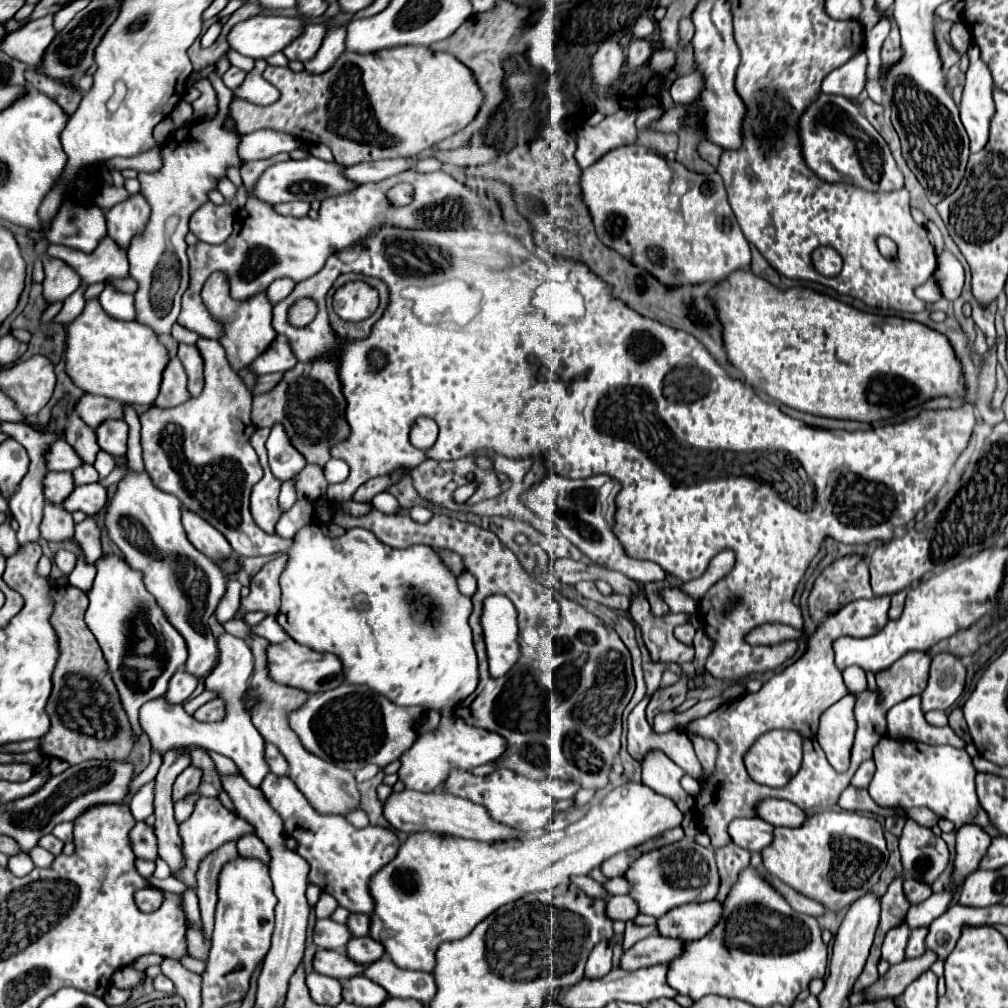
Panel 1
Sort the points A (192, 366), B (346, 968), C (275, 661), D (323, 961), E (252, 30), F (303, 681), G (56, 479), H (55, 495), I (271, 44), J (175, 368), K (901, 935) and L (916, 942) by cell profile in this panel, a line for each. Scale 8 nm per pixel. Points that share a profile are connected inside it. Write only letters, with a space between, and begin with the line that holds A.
A
B D
C F
E I
G H
J
K
L

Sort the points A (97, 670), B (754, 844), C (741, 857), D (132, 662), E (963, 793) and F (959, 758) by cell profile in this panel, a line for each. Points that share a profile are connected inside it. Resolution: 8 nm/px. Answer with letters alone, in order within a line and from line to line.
A
B
C
D
E F

